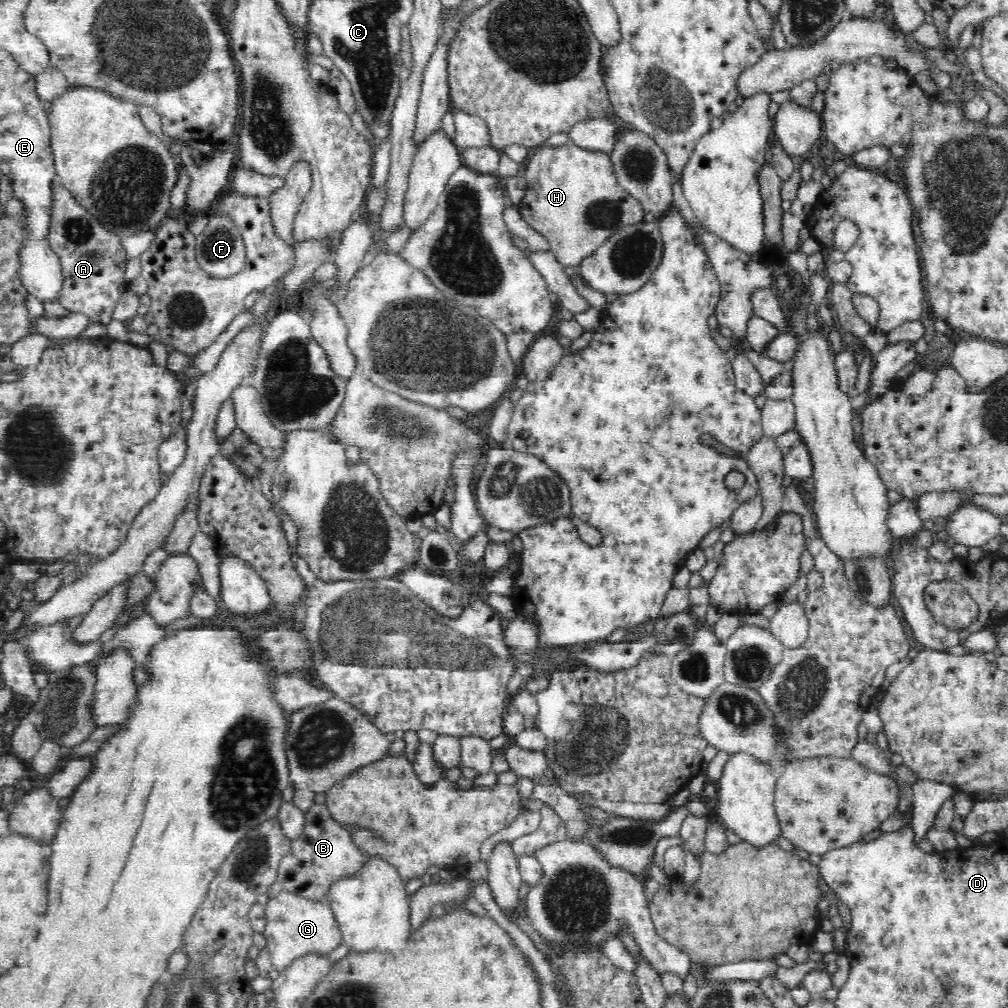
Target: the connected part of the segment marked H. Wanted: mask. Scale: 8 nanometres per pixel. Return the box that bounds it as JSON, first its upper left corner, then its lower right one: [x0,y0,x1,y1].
[518,143,645,268]

